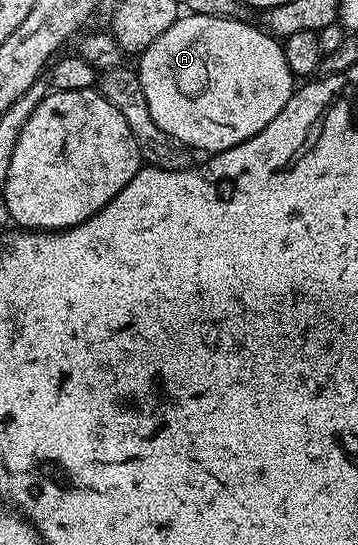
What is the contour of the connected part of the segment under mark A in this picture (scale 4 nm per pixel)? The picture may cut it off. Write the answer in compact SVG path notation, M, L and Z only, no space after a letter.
M207 16L204 22L194 23L198 24L179 22L171 31L160 34L160 38L156 38L156 42L152 42L152 46L145 48L137 57L136 71L140 78L140 86L144 86L144 98L148 98L148 114L152 114L152 122L156 122L156 126L160 126L160 130L164 130L164 134L168 134L179 144L185 144L187 148L197 150L199 153L202 151L206 152L205 154L213 154L228 150L232 146L260 134L260 130L264 130L264 126L268 126L268 122L272 122L272 118L276 118L276 114L280 114L280 110L284 110L288 98L296 91L296 77L284 58L282 44L259 25L258 29L256 25L250 24L251 22L236 20L233 16Z

